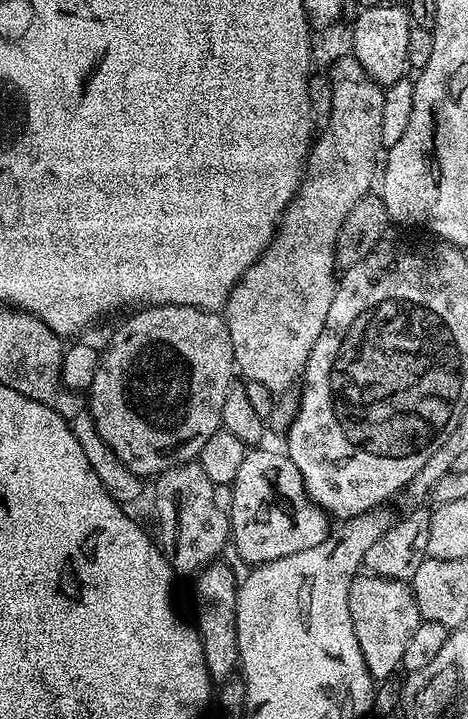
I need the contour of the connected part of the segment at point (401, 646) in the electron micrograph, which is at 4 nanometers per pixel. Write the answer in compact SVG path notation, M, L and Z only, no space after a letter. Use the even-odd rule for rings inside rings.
M360 574L348 586L348 605L350 622L354 622L354 634L368 672L376 682L389 679L392 671L400 668L406 645L421 622L418 602L414 602L411 587L403 580Z

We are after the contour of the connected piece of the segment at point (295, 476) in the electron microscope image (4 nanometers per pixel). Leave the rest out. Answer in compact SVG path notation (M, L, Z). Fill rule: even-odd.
M256 446L245 451L242 466L238 466L238 474L230 486L232 501L226 504L231 547L236 547L237 554L248 566L274 562L278 558L286 558L286 554L298 554L298 550L310 550L310 546L318 546L318 542L327 538L330 531L330 517L308 497L298 466L294 466L292 459L283 451L271 452L264 447Z

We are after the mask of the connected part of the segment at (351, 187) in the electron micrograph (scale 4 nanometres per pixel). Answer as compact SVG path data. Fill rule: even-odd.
M351 54L332 61L330 77L333 114L310 149L300 188L280 217L275 236L264 247L263 254L246 270L246 274L242 274L240 281L229 290L228 301L222 309L224 325L226 330L230 330L232 353L239 375L241 372L245 381L266 386L266 390L274 394L286 391L295 380L297 383L303 377L310 350L314 350L314 342L318 342L318 334L322 334L322 326L326 326L330 302L334 302L338 283L338 230L342 230L346 214L350 214L356 203L373 191L374 181L378 176L376 159L379 156L381 159L382 156L382 104L385 89L374 82L374 78L366 74L366 70L362 70L362 66Z

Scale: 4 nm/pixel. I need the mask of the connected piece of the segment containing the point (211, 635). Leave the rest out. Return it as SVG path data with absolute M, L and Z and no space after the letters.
M213 562L195 573L196 580L196 620L194 627L200 636L202 654L206 660L206 670L213 681L223 682L233 675L238 664L236 654L236 589L238 576L226 565Z

